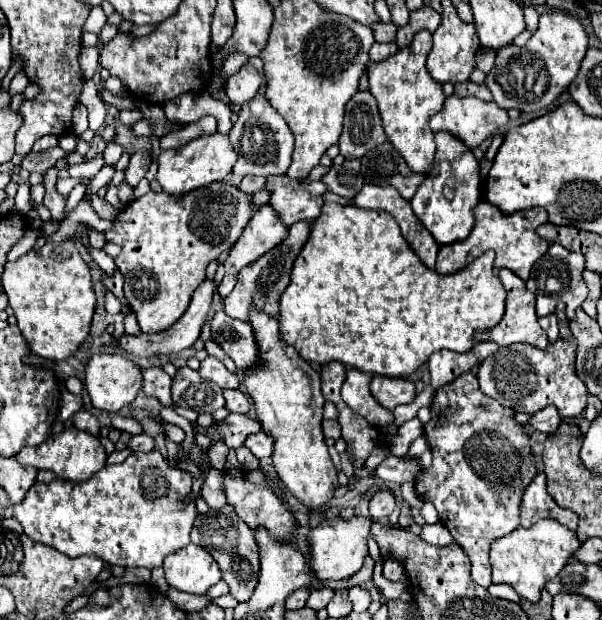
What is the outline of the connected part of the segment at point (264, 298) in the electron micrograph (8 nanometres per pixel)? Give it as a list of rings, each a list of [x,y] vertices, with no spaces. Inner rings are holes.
[[[300,222],[294,224],[290,228],[290,236],[288,240],[284,240],[284,244],[280,244],[280,248],[274,248],[272,252],[264,254],[260,260],[256,260],[256,264],[250,264],[248,268],[244,268],[238,274],[238,282],[234,286],[234,290],[224,298],[224,310],[228,316],[242,320],[242,322],[250,322],[250,310],[256,308],[272,318],[278,318],[280,312],[280,296],[286,290],[286,286],[290,284],[290,270],[294,264],[294,258],[298,256],[300,248],[304,246],[306,238],[310,234],[310,224],[308,222]]]

